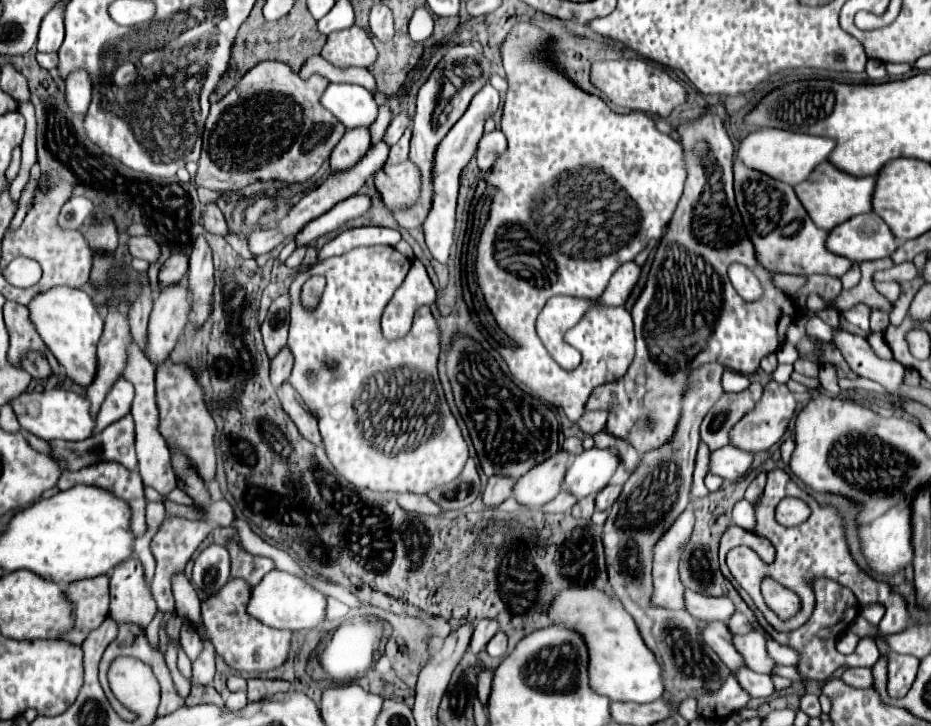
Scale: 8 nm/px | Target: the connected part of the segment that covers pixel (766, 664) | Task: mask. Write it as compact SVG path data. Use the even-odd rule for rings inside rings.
M752 631L746 635L734 635L734 645L742 653L746 665L756 673L772 675L776 661L766 651L766 637L760 631Z

